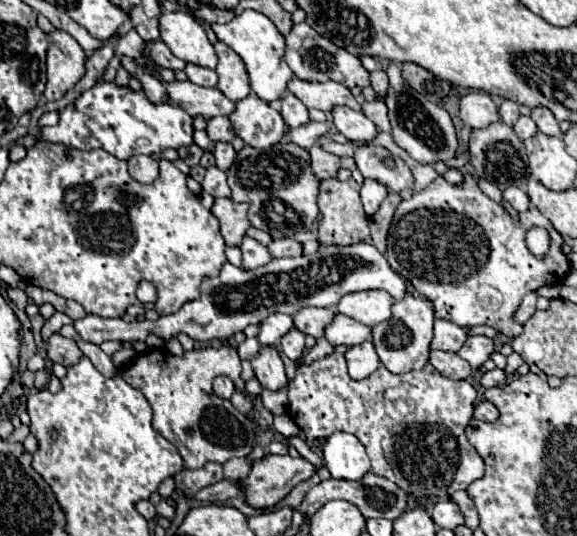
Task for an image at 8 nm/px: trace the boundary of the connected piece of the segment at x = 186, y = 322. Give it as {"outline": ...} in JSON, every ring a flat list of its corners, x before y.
{"outline":[[367,242,359,244,327,244,321,246,317,252,299,256,299,258,273,258,269,264,259,266,255,270,245,270,241,266,223,264,217,278,207,278,201,284,201,296,191,300,173,312,171,316,159,316,157,320,131,320,125,322,123,318,103,318,95,314,87,314,85,318,75,322,77,334,93,344,101,344,105,340,121,340,121,342,135,342,145,340,147,334,159,336,163,342,177,338,179,332,185,332,197,342,211,342,221,340,225,342,235,332,245,330,249,324,259,324,267,316,275,312,295,314,303,308,317,306,327,308,335,306,341,296,357,290,387,290,393,298,405,296,405,282,403,278,391,270,385,256]]}

